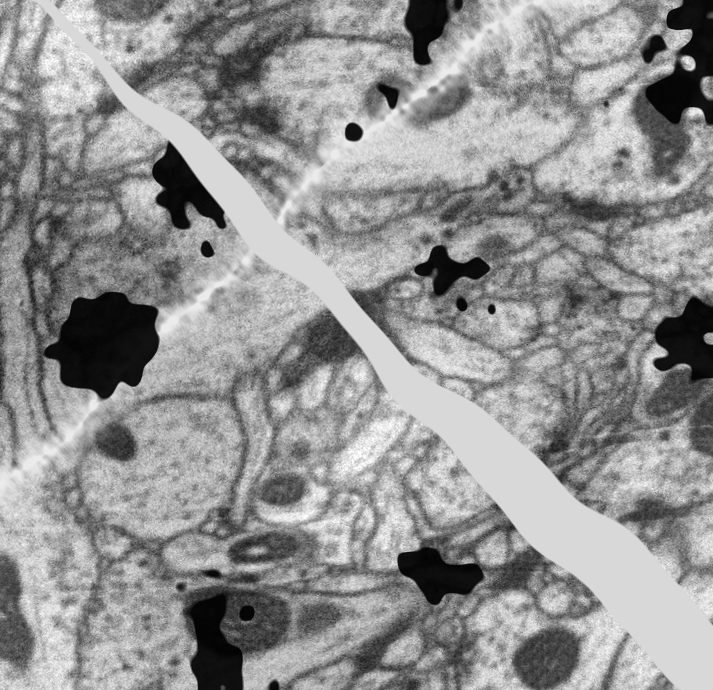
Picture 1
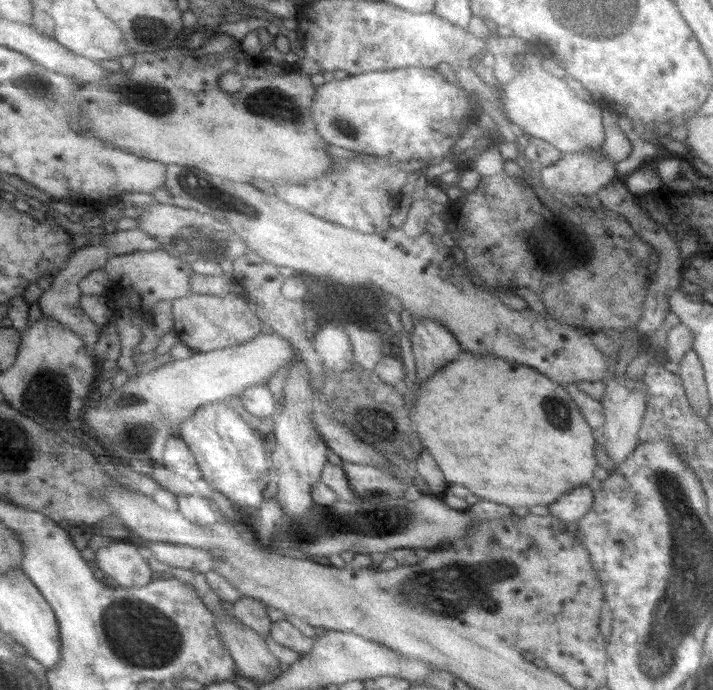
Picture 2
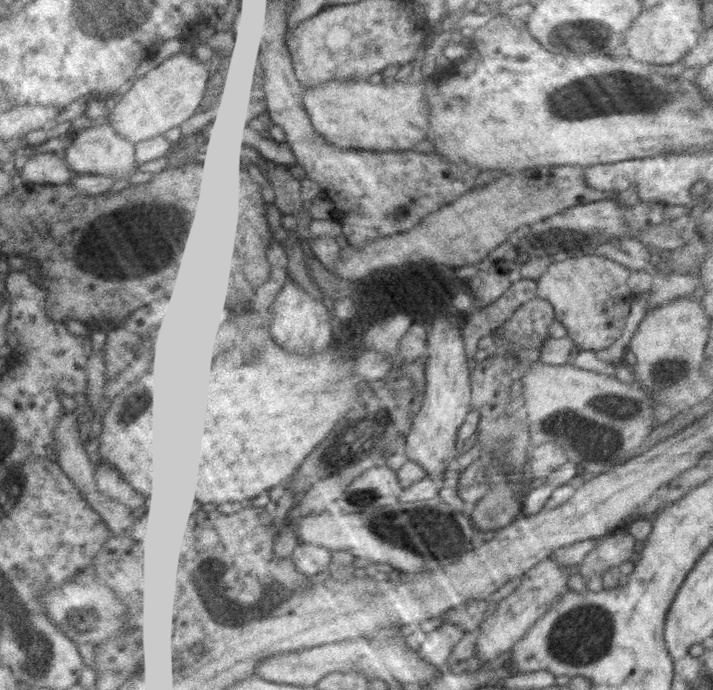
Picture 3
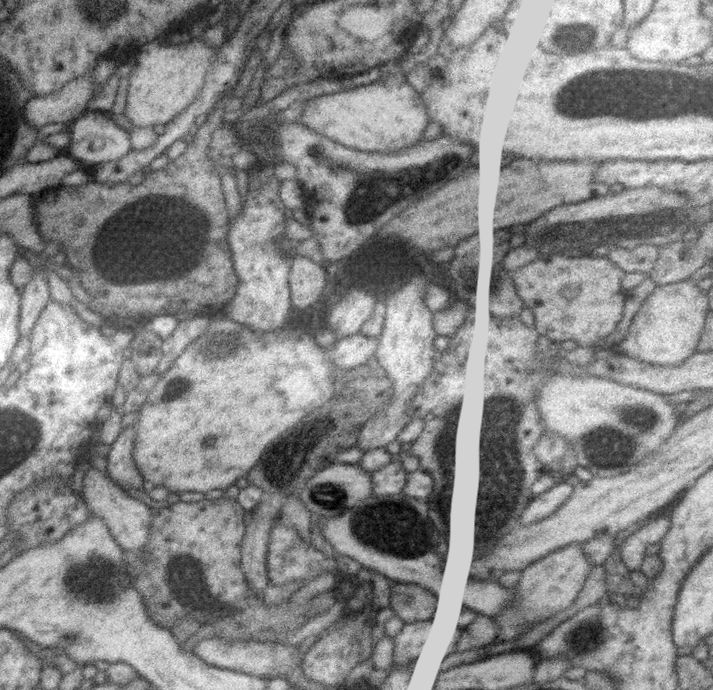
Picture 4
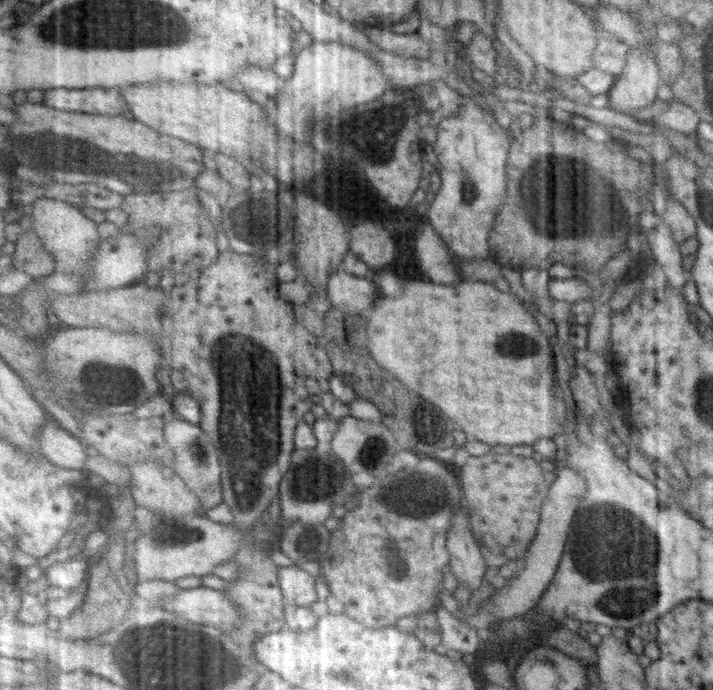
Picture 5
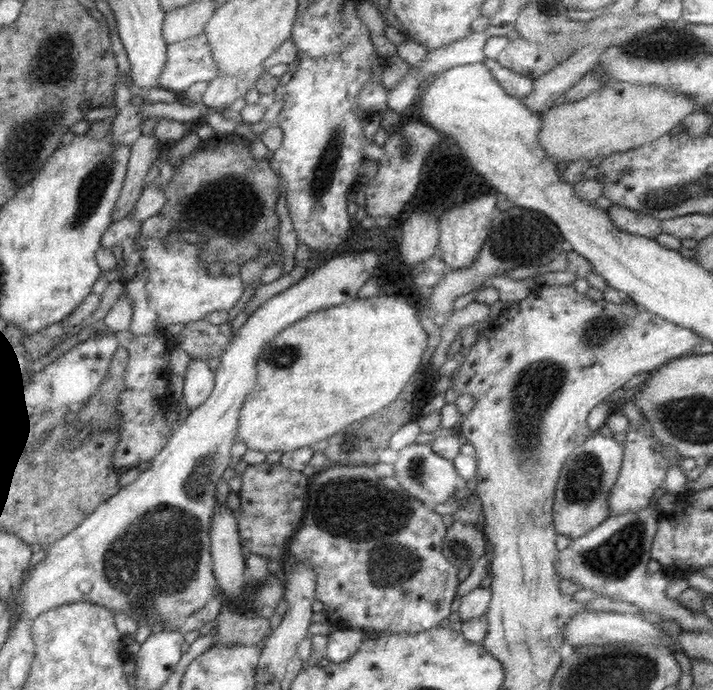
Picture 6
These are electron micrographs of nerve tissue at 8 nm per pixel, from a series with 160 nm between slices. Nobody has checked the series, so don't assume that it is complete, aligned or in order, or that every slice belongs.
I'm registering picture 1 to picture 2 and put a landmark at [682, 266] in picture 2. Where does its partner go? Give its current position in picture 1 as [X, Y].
[17, 281]

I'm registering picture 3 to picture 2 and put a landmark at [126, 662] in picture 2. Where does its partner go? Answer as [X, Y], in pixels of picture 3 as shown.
[592, 663]

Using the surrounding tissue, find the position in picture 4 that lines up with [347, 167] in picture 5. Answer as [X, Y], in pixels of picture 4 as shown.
[387, 220]

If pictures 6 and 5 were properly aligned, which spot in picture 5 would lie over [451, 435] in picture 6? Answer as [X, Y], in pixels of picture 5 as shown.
[327, 418]

